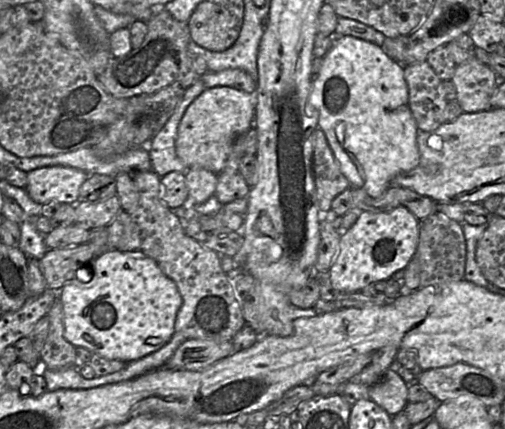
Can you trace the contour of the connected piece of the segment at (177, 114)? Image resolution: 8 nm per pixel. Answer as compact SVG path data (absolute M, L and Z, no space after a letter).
M200 79L191 87L185 89L183 99L172 116L147 144L152 170L160 177L171 171L186 174L187 167L176 153L175 142L178 126L188 106L205 90L206 87Z

